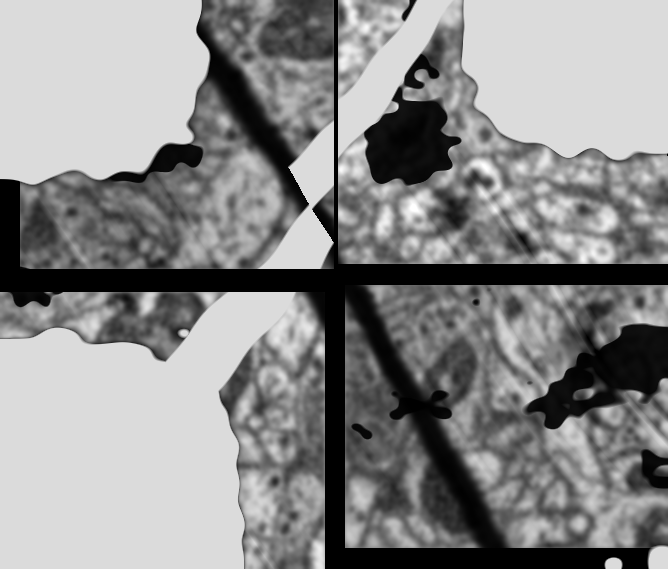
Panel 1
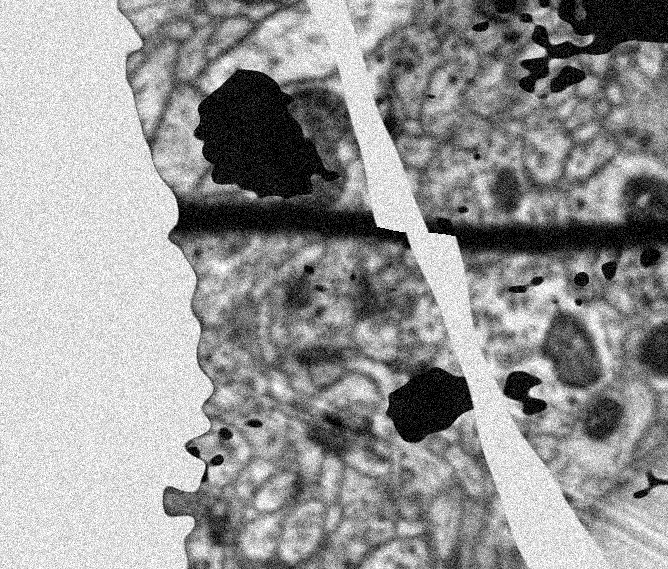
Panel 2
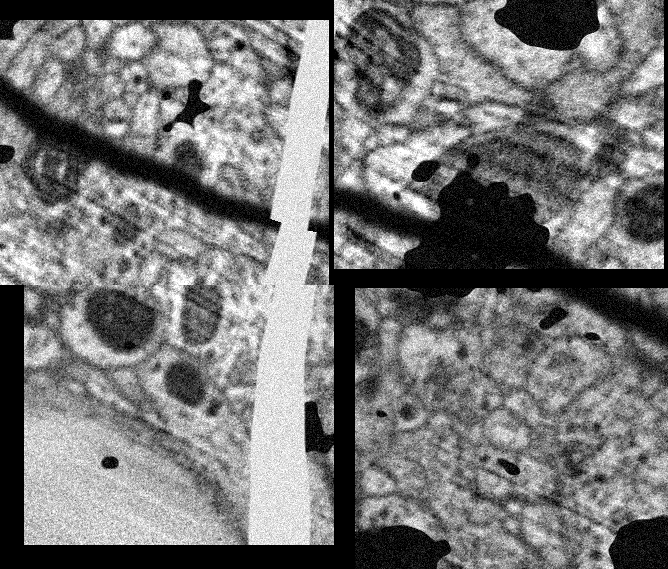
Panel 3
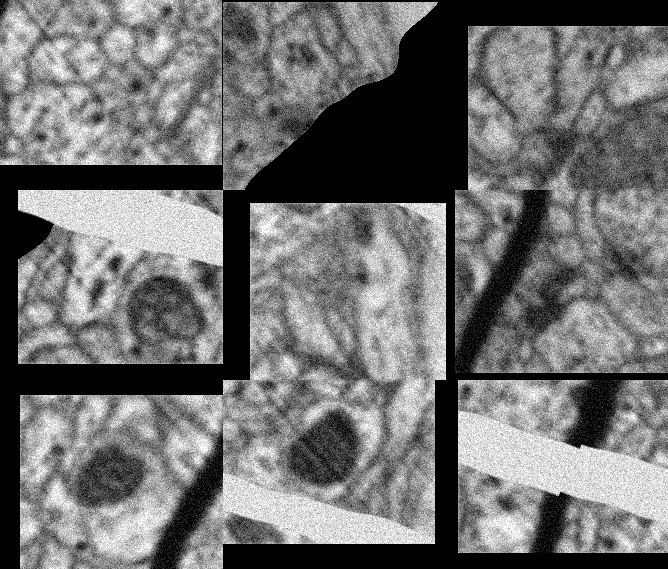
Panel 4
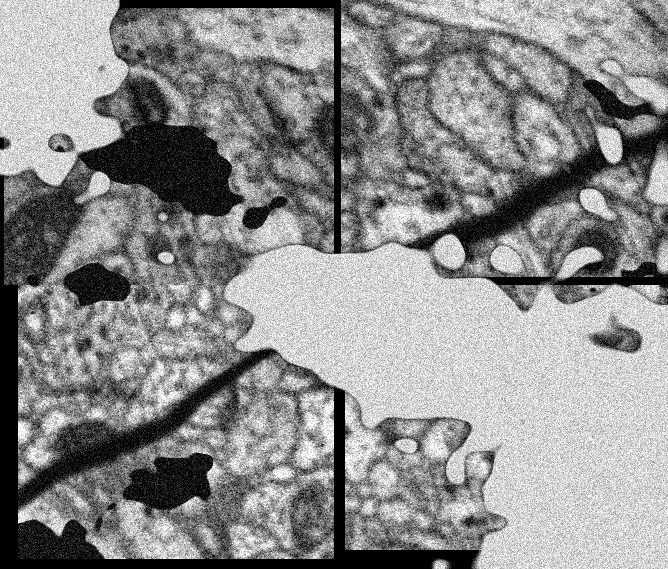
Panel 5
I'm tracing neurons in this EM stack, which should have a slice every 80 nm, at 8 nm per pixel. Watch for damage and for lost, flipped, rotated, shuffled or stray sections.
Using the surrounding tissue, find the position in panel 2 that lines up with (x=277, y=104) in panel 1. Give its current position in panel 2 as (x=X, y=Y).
(x=507, y=302)

